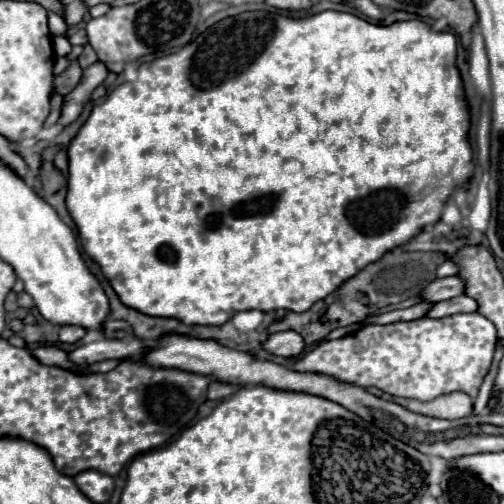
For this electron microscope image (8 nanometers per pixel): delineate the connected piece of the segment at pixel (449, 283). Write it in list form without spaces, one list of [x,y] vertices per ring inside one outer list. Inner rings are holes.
[[[454,275],[454,277],[444,277],[444,279],[436,279],[432,281],[432,285],[428,285],[428,289],[424,289],[424,299],[430,303],[438,303],[438,301],[446,301],[452,299],[456,295],[462,295],[466,289],[466,283]]]

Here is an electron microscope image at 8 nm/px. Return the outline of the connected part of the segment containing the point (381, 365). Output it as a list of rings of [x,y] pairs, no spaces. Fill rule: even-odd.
[[[458,313],[442,319],[422,317],[416,321],[398,321],[388,325],[366,325],[364,329],[350,333],[346,337],[334,341],[320,341],[312,351],[308,351],[302,359],[298,359],[292,369],[324,373],[336,377],[346,383],[354,383],[360,387],[378,387],[384,393],[394,397],[408,397],[418,401],[430,401],[440,395],[448,395],[454,391],[464,391],[472,399],[476,399],[478,389],[490,371],[494,351],[496,351],[496,327],[480,313]]]

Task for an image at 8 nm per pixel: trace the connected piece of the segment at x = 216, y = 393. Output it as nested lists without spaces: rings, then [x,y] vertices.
[[[216,379],[208,387],[208,399],[210,401],[220,401],[220,399],[228,397],[230,393],[232,393],[232,387],[230,385],[224,385],[224,383],[218,383]]]

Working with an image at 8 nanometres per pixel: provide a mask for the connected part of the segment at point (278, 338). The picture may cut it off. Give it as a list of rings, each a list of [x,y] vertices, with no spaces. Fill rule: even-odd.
[[[282,331],[268,335],[260,347],[278,357],[296,357],[304,351],[304,339],[296,331]]]

